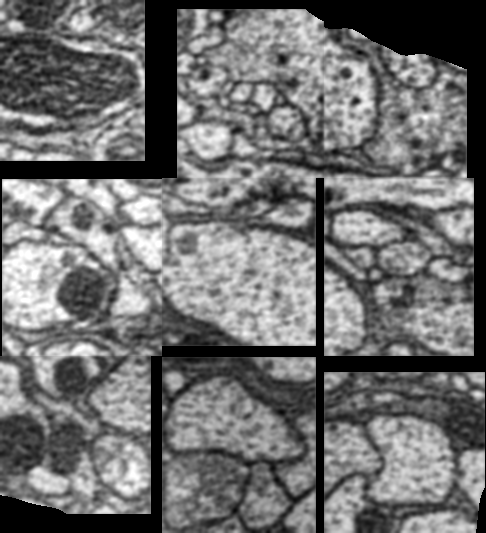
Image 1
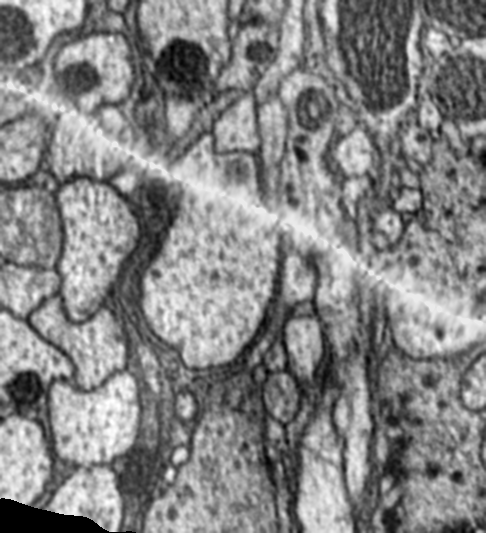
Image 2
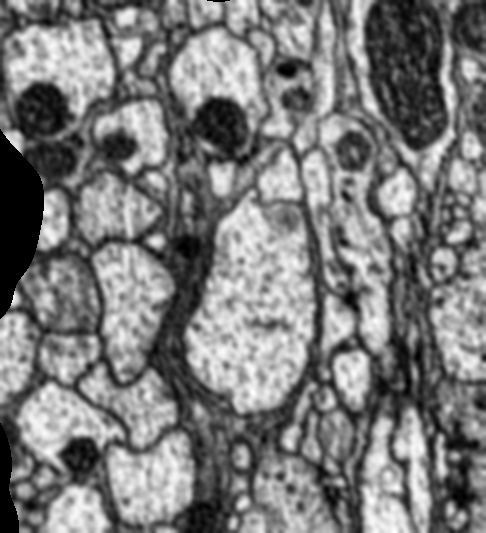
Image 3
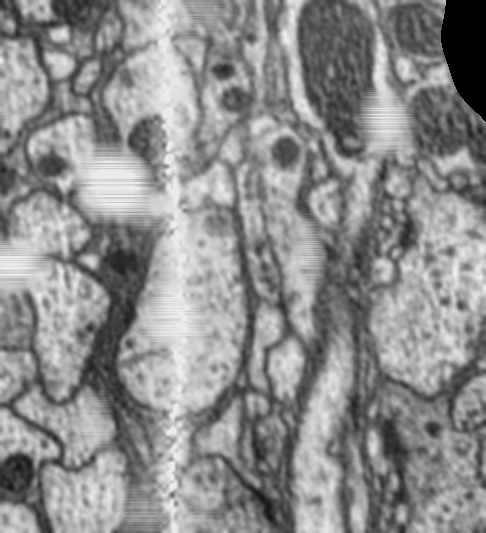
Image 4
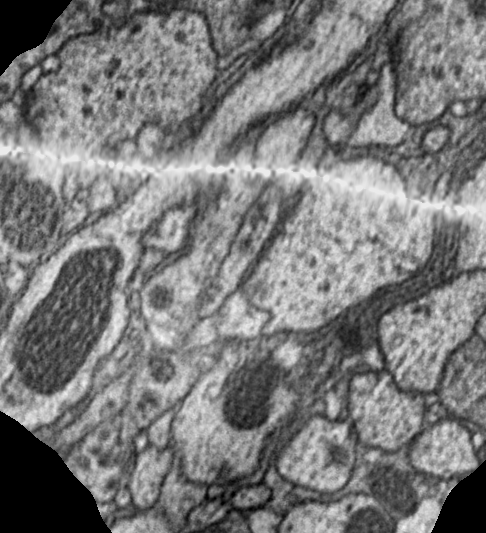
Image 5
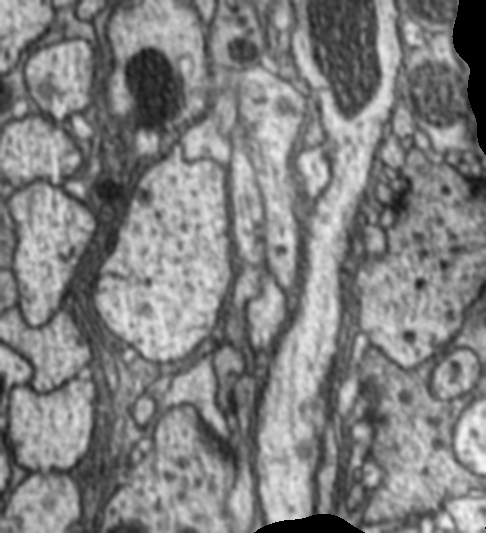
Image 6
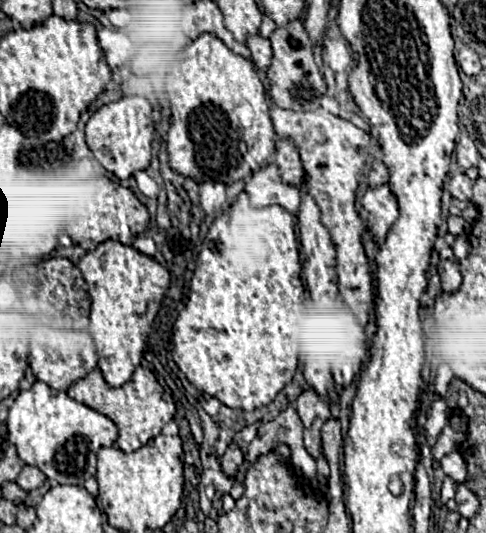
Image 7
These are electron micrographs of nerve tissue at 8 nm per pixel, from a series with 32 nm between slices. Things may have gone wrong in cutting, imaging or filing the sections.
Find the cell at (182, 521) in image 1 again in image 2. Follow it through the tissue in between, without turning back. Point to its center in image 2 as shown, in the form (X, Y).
(26, 227)

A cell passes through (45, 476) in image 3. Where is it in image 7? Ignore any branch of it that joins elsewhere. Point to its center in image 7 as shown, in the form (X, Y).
(31, 478)

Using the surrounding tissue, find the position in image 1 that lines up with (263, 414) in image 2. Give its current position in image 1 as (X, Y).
(419, 278)

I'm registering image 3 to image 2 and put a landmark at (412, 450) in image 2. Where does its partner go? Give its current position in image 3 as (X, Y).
(472, 473)

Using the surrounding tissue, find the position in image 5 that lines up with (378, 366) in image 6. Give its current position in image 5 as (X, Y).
(223, 31)

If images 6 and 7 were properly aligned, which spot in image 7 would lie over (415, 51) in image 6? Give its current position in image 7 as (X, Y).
(473, 80)

